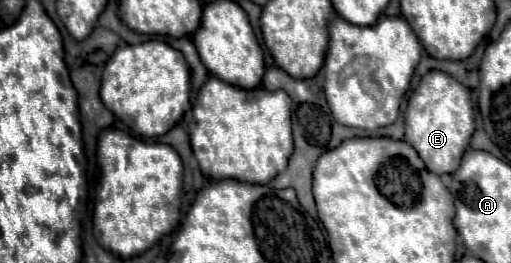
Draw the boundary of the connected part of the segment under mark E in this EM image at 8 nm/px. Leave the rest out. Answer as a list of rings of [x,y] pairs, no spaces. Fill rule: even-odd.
[[[432,70],[412,92],[406,108],[406,142],[420,154],[426,168],[434,174],[452,174],[474,134],[474,110],[470,90],[450,74]]]

